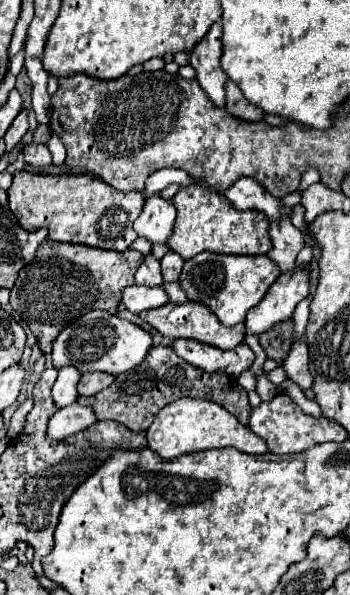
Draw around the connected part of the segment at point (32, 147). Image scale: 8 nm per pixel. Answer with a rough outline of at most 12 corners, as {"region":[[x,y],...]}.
{"region":[[46,144],[24,146],[24,160],[32,166],[50,166]]}

